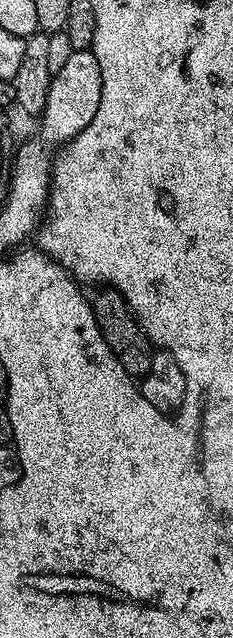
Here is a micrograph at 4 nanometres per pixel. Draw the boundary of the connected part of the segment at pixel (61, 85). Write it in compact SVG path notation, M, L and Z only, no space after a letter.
M74 50L71 58L67 58L63 70L59 70L52 77L50 82L50 93L46 106L39 115L41 122L41 136L49 144L64 145L66 142L74 140L80 132L95 118L95 110L99 110L99 98L103 94L103 74L99 74L99 62L91 50Z

